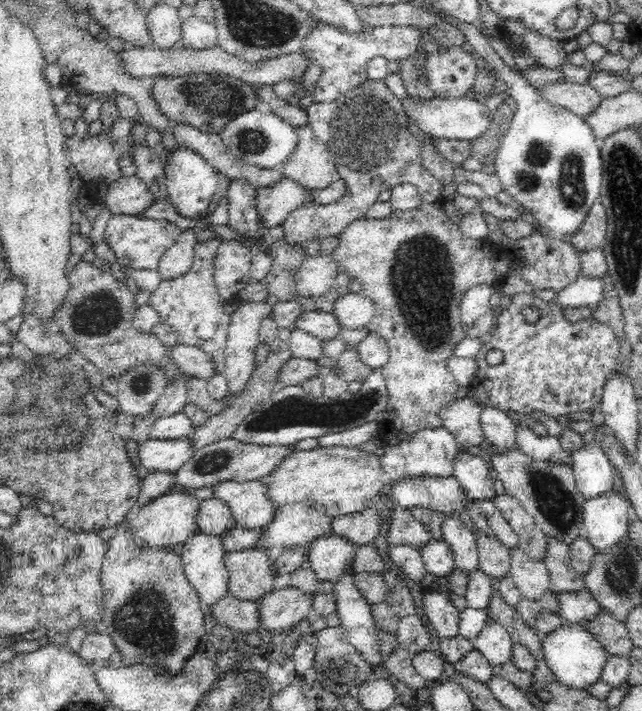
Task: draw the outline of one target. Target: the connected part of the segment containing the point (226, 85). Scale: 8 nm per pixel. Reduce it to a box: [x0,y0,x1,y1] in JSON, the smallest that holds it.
[151,73,258,134]

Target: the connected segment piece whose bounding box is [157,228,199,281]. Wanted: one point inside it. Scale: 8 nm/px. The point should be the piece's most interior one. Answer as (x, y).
(177, 260)

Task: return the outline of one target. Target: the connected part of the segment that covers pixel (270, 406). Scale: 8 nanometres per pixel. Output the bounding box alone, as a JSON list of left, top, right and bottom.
[233,369,389,446]

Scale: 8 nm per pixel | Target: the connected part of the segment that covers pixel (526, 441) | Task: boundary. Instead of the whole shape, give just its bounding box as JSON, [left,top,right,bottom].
[516,425,571,467]

